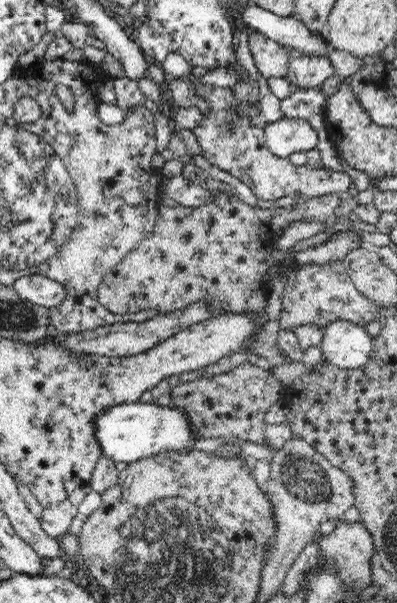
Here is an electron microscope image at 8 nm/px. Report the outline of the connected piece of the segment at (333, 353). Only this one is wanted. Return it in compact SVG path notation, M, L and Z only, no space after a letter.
M338 320L323 328L321 348L325 361L342 369L366 366L375 356L374 337L359 324Z

